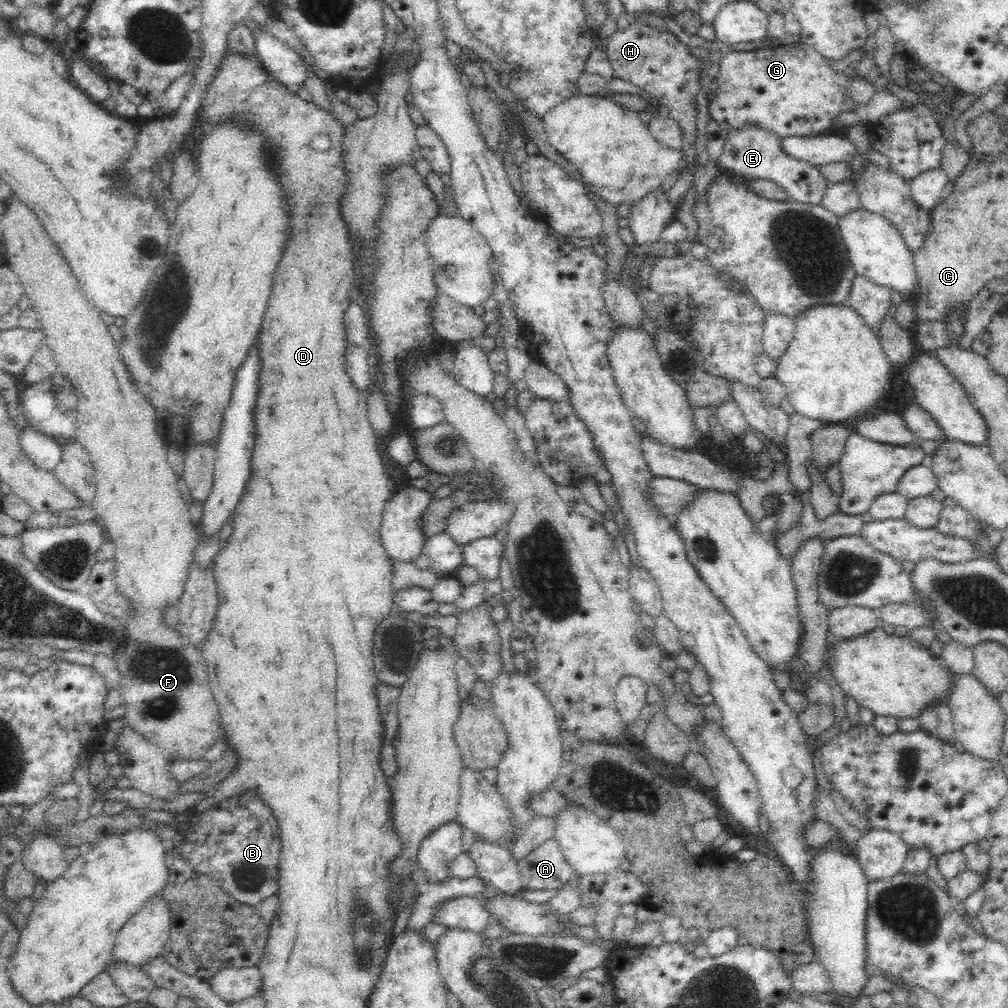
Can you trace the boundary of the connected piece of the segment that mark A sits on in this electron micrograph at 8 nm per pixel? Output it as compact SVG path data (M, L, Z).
M556 838L517 861L521 882L528 890L558 890L575 875Z

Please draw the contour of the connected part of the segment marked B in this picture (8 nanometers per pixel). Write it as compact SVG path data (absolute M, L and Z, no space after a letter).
M254 791L237 793L232 798L227 798L211 809L200 813L199 816L199 822L192 827L190 834L186 834L186 838L182 838L181 834L176 841L168 844L169 856L175 854L177 850L190 861L196 872L213 878L226 894L232 895L236 901L250 907L258 908L265 898L278 894L281 853L279 824L272 809L264 804L259 794Z

